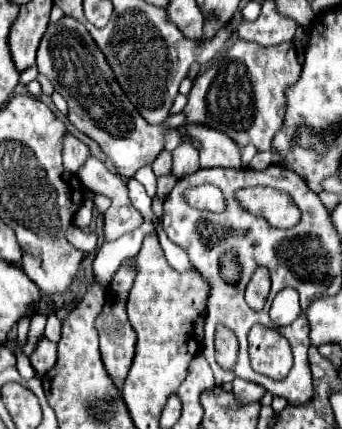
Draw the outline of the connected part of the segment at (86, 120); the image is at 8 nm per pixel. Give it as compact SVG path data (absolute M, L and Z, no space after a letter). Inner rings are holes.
M63 17L59 23L49 23L37 51L37 71L43 73L55 85L55 91L65 97L69 105L67 119L99 143L103 153L117 167L117 173L123 177L133 177L137 169L151 165L163 151L163 133L186 123L183 112L170 115L165 123L159 125L147 123L119 87L111 65L103 59L103 53L91 39L85 25L73 17Z

